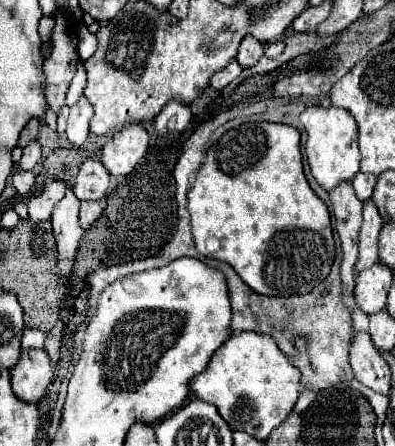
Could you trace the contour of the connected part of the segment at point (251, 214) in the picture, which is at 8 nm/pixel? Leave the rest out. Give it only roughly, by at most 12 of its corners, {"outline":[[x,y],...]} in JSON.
{"outline":[[242,123],[188,193],[196,249],[258,295],[334,263],[300,133]]}

